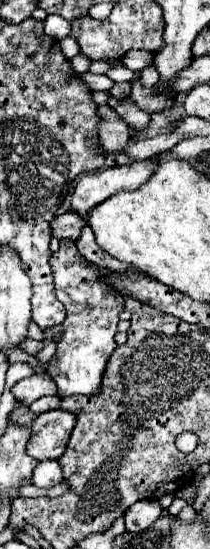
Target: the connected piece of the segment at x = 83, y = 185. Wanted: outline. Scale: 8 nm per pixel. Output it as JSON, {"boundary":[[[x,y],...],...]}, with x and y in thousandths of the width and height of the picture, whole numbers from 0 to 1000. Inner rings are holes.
{"boundary":[[[633,295],[624,302],[538,302],[481,313],[414,313],[367,332],[338,383],[405,393],[424,383],[443,383],[443,375],[500,368],[500,361],[576,346],[652,346],[710,332],[719,321],[729,317],[671,317],[662,295]]]}

